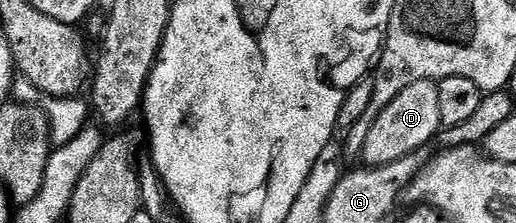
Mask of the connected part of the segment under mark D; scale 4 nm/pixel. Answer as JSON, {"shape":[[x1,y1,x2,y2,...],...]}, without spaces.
{"shape":[[418,81,413,87,405,87,373,123,361,152,368,166,387,165,387,157,401,159,410,153,418,153,441,133,441,111,437,104,437,84,434,81]]}

